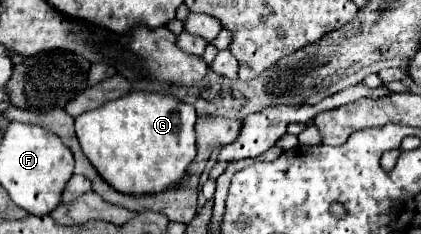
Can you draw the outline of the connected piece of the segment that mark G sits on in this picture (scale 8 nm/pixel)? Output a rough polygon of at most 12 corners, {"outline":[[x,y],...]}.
{"outline":[[132,92],[76,118],[84,156],[122,194],[176,186],[196,112]]}

